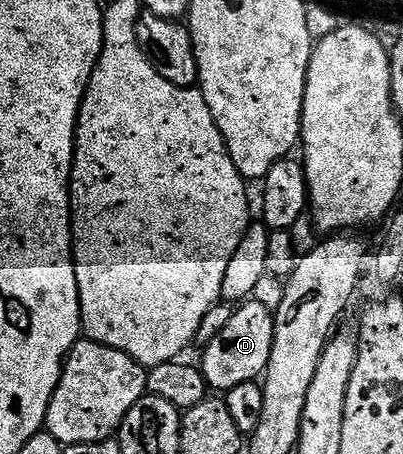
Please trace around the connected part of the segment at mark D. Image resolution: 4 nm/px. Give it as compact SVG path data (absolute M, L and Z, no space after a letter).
M255 299L246 300L239 307L233 308L230 323L226 323L220 334L202 349L204 352L202 368L209 386L213 390L227 391L247 381L263 378L274 347L275 326L276 318L273 310Z

